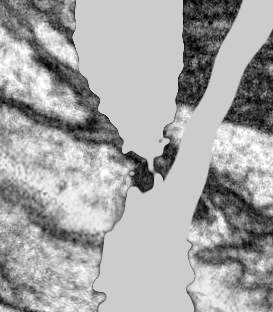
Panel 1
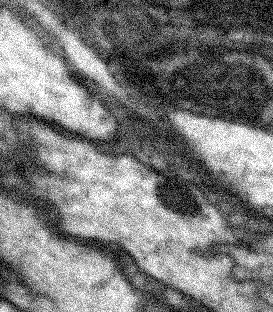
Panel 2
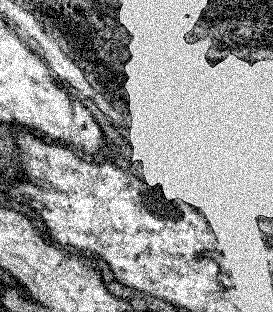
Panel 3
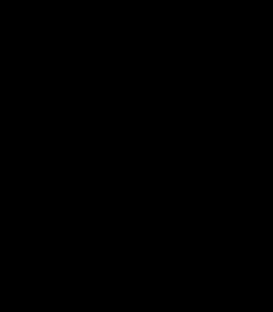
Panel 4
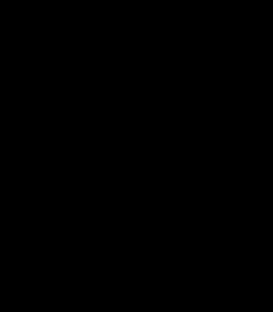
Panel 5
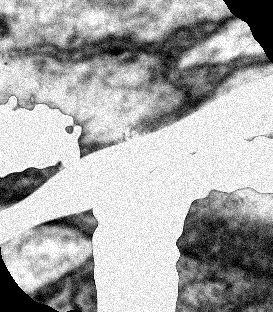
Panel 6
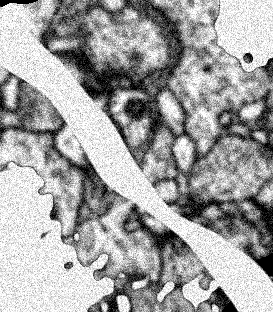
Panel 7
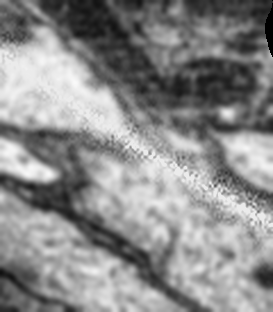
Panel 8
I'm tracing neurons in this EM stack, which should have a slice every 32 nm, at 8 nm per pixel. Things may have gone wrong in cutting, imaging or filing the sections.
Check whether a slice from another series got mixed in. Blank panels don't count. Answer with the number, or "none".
7

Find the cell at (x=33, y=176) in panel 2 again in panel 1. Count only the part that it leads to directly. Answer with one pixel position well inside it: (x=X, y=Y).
(x=83, y=189)

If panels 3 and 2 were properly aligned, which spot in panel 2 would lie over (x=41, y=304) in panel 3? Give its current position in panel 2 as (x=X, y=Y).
(x=52, y=300)

